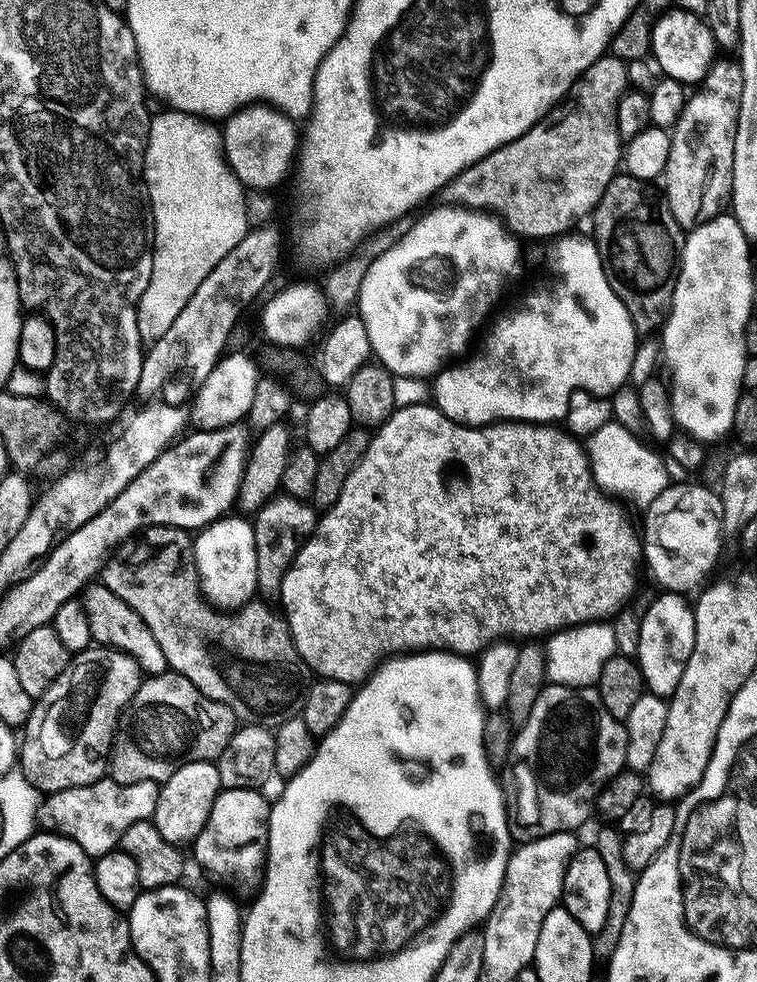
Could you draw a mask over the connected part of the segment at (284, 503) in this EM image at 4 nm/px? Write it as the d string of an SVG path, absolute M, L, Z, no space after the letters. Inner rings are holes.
M277 494L254 513L254 550L256 551L256 587L261 593L279 593L280 579L292 564L296 551L316 528L318 512L311 503L293 496Z

